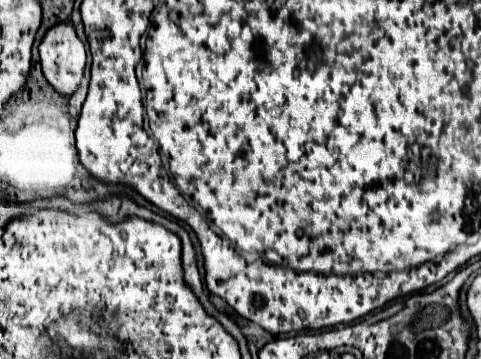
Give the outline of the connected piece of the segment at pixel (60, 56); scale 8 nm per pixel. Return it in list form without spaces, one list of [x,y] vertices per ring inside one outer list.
[[[69,22],[53,26],[39,44],[39,54],[47,82],[61,96],[71,96],[81,84],[87,58],[73,26]]]

